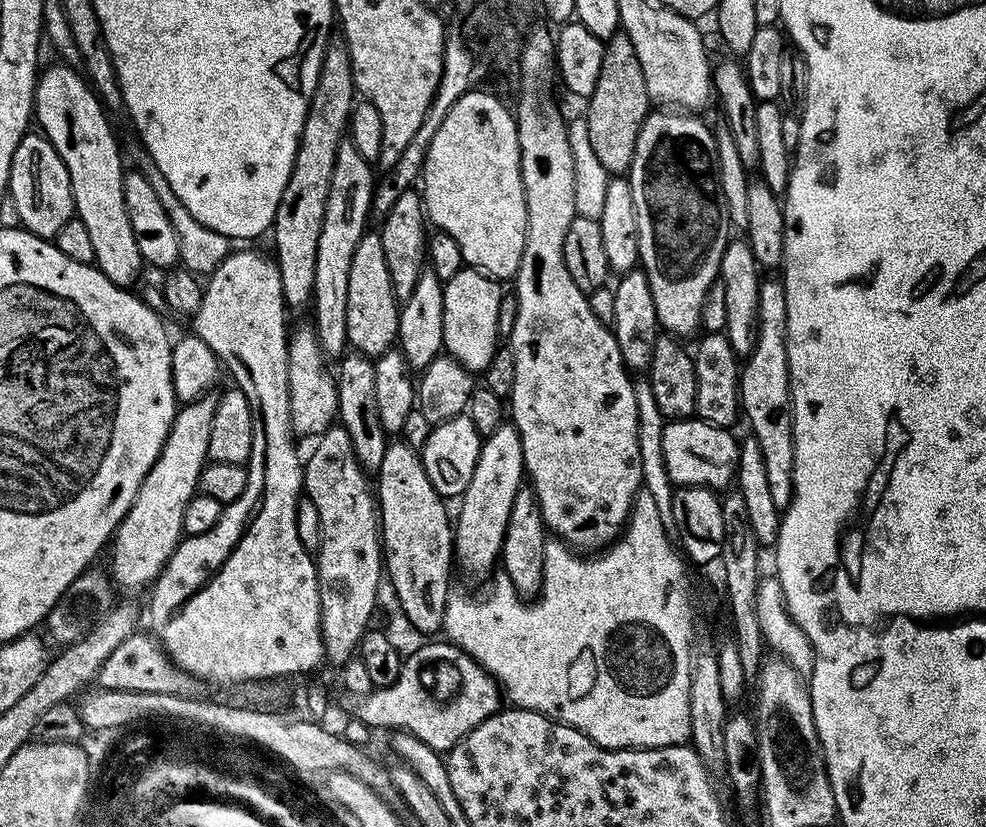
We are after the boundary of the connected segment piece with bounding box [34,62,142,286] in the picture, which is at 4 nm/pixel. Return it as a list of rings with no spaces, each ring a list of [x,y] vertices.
[[[59,62],[53,68],[48,68],[39,73],[36,82],[36,111],[34,113],[35,123],[39,131],[48,137],[48,140],[58,150],[66,170],[70,174],[70,186],[72,187],[72,197],[76,203],[75,215],[82,222],[86,222],[86,231],[96,251],[95,267],[99,268],[110,282],[121,286],[132,286],[136,280],[136,275],[142,269],[138,242],[134,242],[134,230],[130,226],[130,218],[126,214],[126,198],[122,194],[124,185],[124,174],[126,165],[120,161],[121,145],[116,142],[110,126],[107,124],[107,116],[96,92],[90,87],[89,81],[79,72],[75,72],[75,67],[67,63]]]

